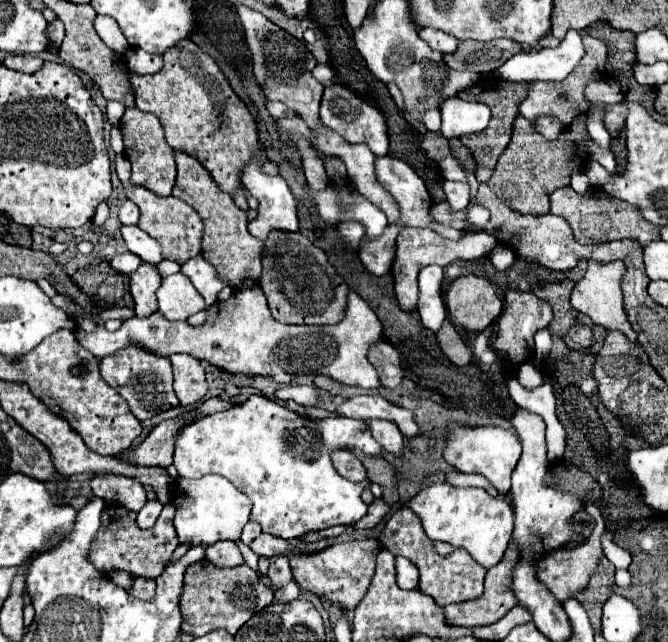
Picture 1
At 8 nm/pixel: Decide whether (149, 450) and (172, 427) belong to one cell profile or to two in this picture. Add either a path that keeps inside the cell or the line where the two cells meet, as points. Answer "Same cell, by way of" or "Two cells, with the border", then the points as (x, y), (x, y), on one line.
Same cell, by way of (147, 449)

